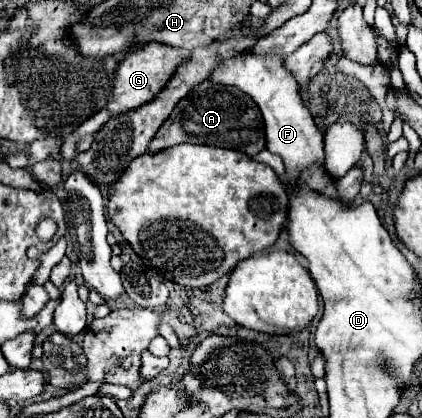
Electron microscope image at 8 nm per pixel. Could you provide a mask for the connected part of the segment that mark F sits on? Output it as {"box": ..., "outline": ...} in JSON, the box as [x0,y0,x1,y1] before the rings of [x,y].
{"box":[211,48,323,180],"outline":[[[245,48],[239,54],[227,58],[227,62],[221,62],[211,72],[211,82],[237,86],[255,100],[265,120],[267,150],[283,158],[287,176],[291,180],[299,180],[299,174],[311,164],[323,164],[323,134],[317,130],[313,116],[299,94],[299,84],[295,78],[291,78],[291,74],[287,74],[283,58],[257,58],[255,54],[247,54],[247,50],[251,48]]]}

